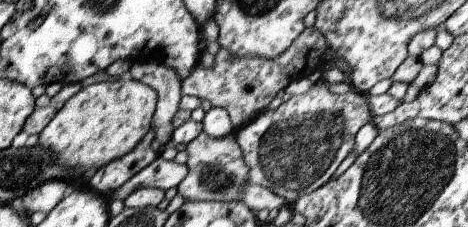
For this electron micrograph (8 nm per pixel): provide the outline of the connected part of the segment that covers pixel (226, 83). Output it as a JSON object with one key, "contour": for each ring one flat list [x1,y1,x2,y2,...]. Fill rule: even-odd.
{"contour":[[308,27,292,41,288,49,272,60,257,56,236,56,221,47,212,67,204,67,199,62,188,77,181,81,181,96,194,96,210,101,213,107,224,107,235,130,238,130,256,118,256,115,266,111,279,91,293,81,316,76,327,64,340,69,345,74,345,80,348,79,349,67,328,47,324,35,317,28]]}

